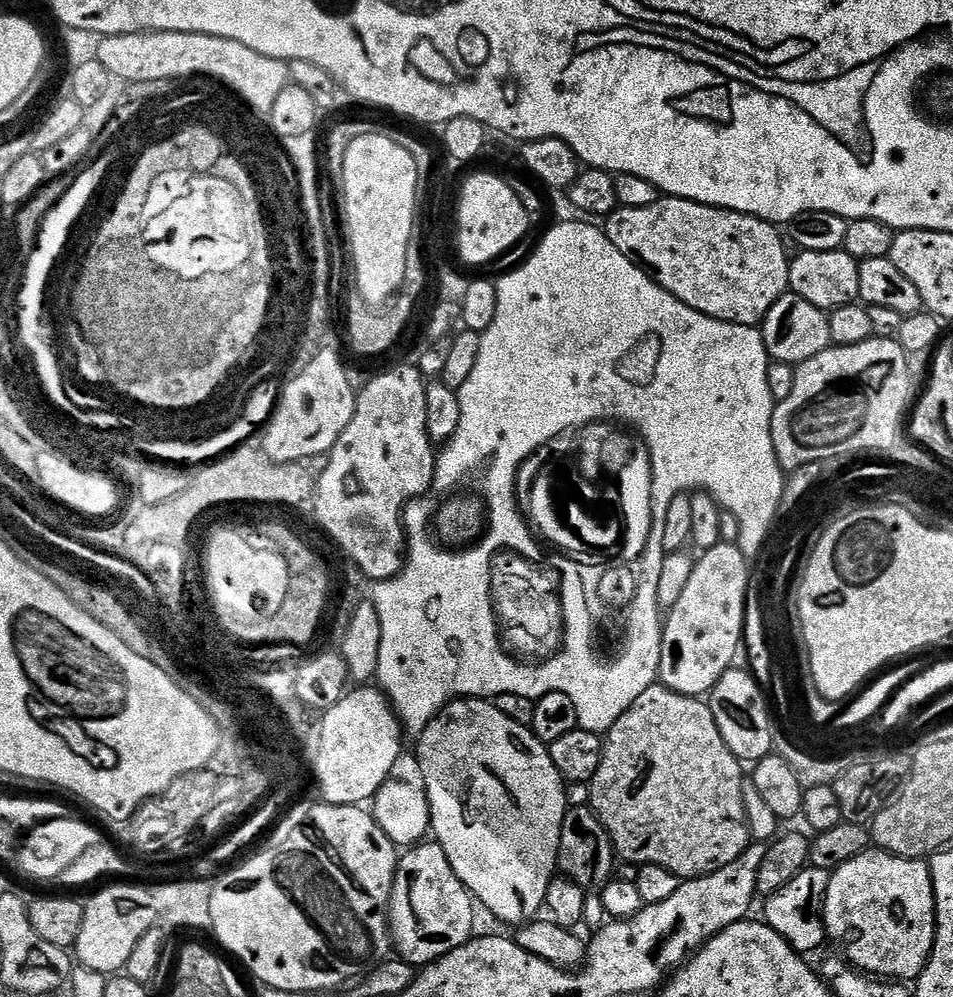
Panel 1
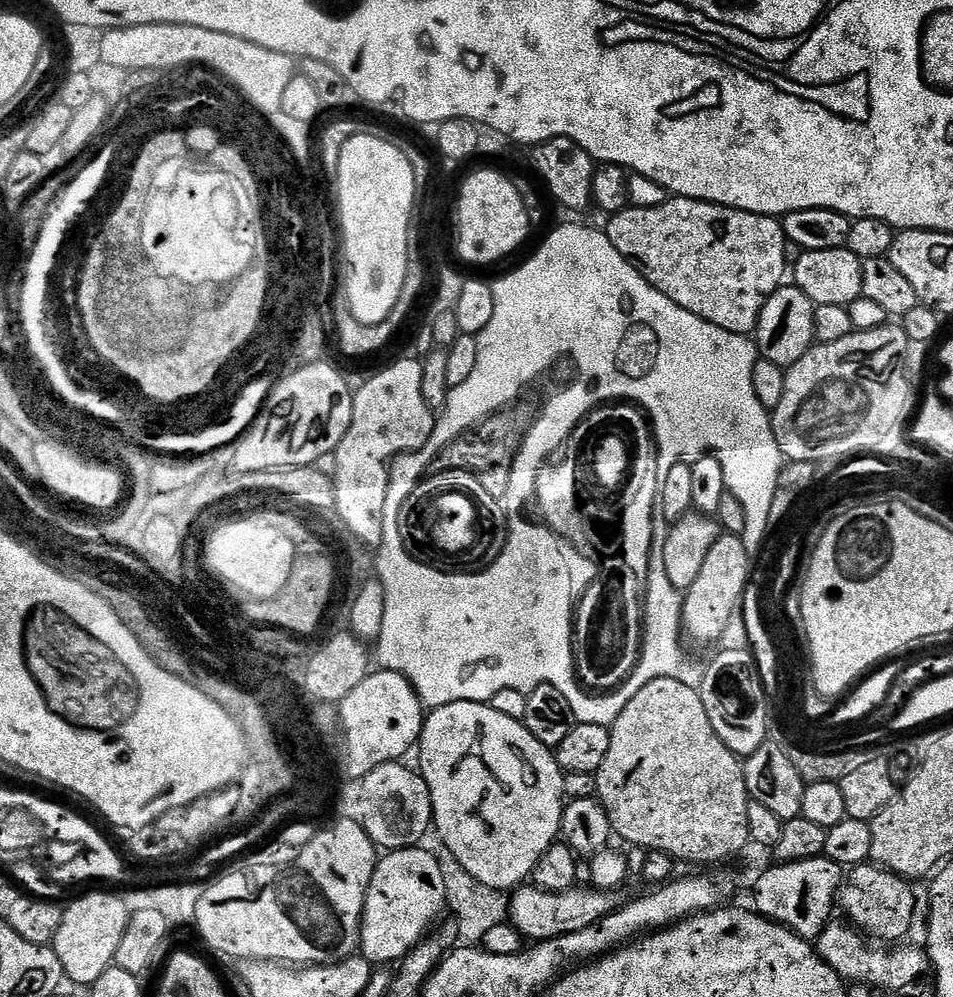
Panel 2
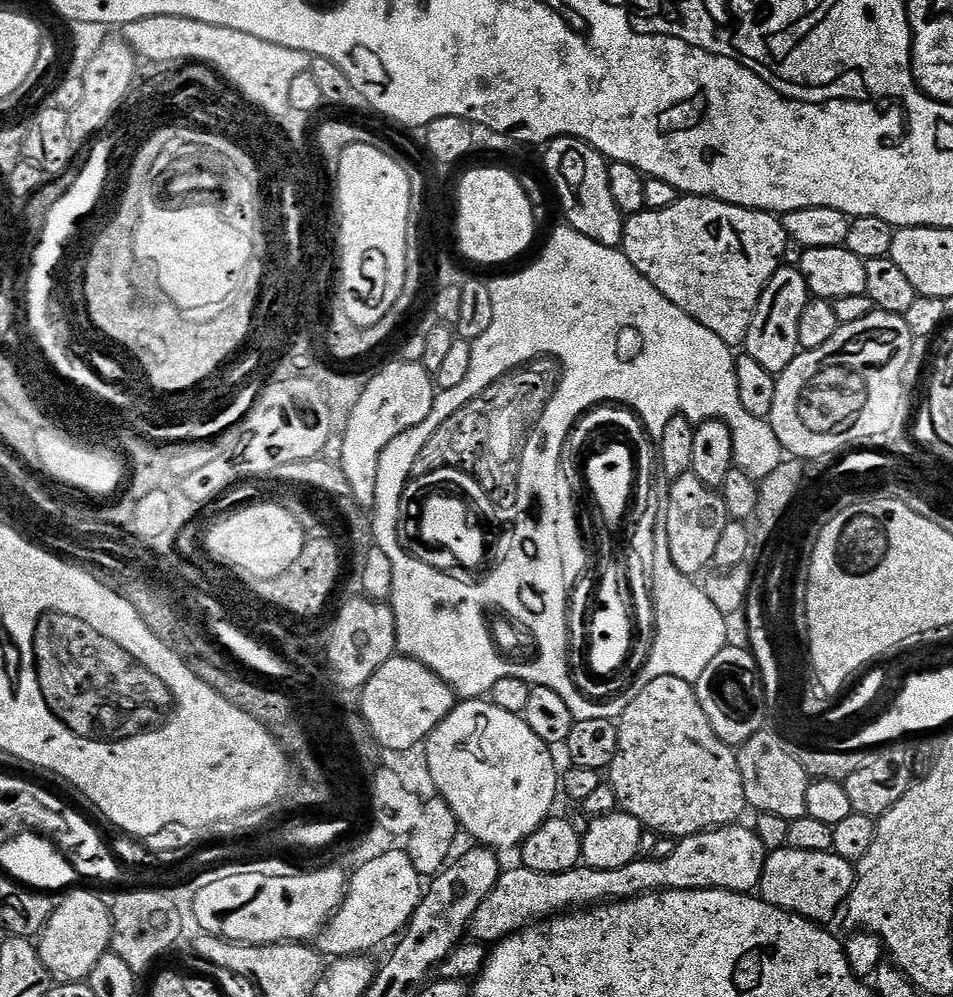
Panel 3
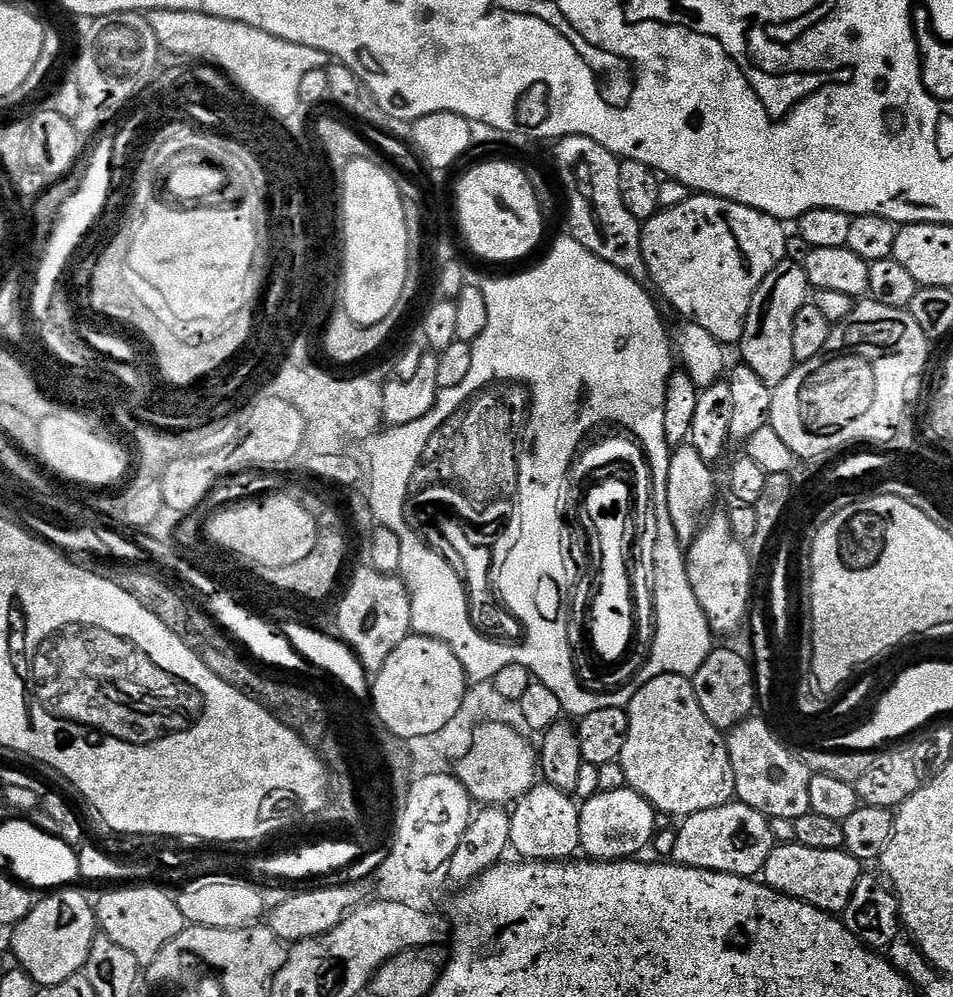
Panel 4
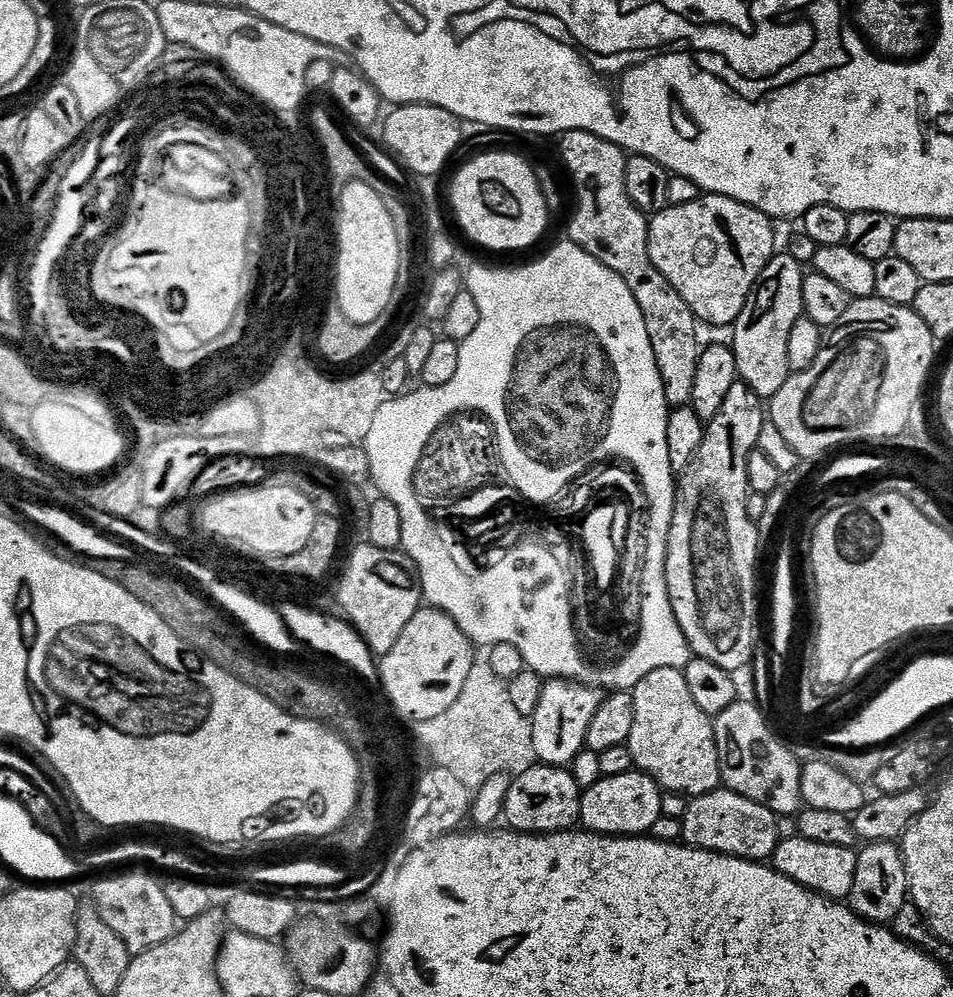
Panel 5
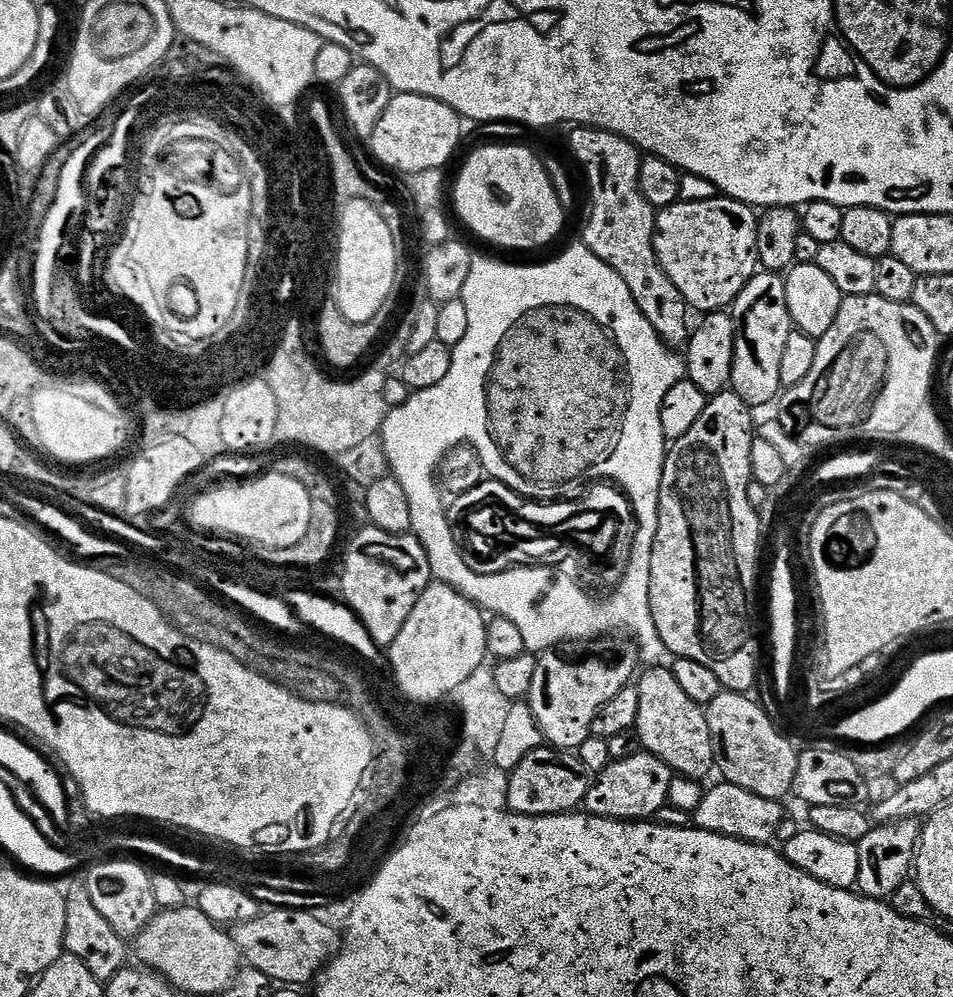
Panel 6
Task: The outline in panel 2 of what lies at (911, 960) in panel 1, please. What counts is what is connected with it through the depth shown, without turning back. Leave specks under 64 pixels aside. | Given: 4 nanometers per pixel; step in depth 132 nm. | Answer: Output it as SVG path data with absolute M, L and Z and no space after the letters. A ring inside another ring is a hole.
M869 862L851 869L849 878L841 887L838 904L854 926L856 924L874 937L888 940L892 944L901 941L898 939L904 937L912 926L916 908L912 888L913 885L909 881L896 875L895 872Z

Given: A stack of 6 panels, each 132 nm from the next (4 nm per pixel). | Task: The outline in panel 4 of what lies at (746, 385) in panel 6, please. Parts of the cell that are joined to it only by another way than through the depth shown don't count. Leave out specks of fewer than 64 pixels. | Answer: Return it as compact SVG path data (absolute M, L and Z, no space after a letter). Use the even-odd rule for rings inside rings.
M785 259L778 266L774 266L774 270L770 270L770 274L766 274L766 278L762 278L758 290L752 296L750 310L744 319L744 333L738 345L738 351L744 355L741 356L743 363L748 364L750 370L754 370L754 374L758 374L758 378L762 378L762 382L773 386L786 382L786 378L796 367L797 363L794 358L791 339L794 314L798 314L798 310L802 310L802 306L809 303L809 300L810 285L804 273L803 263Z

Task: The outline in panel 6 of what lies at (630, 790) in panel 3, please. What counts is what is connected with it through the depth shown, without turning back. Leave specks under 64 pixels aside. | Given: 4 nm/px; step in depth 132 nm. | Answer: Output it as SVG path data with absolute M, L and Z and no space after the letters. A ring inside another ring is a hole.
M652 666L644 677L639 677L636 689L638 690L638 722L635 733L640 737L643 751L653 752L666 766L672 768L673 773L689 776L691 780L703 781L717 767L716 751L710 734L710 722L708 713L694 698L689 698L682 690L678 678L674 678L671 667Z

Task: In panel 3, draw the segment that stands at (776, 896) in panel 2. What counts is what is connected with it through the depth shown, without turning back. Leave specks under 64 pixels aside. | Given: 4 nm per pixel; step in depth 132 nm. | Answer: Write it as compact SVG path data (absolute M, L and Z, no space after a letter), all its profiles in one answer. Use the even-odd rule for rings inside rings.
M779 848L764 857L764 869L758 895L787 912L804 916L813 922L828 922L836 911L845 907L853 886L856 885L856 870L846 858L837 852L815 852Z

